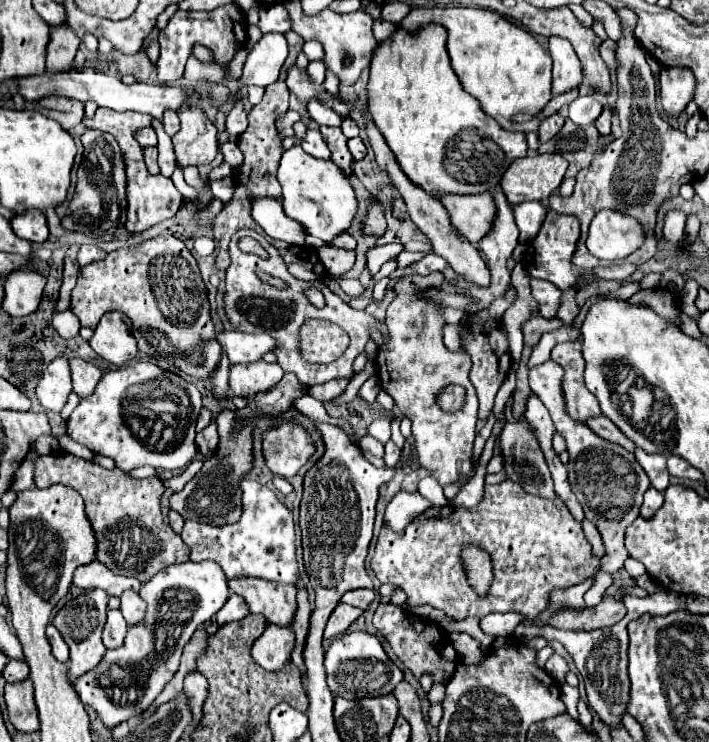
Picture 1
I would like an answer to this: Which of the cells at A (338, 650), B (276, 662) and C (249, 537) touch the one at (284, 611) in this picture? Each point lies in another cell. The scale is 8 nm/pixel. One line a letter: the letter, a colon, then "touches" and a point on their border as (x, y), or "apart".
A: apart
B: touches (280, 625)
C: touches (262, 579)

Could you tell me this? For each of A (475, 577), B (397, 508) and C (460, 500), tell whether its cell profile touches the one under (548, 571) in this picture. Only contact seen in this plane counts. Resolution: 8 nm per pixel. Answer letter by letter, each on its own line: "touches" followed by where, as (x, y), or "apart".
A: touches (465, 571)
B: touches (408, 524)
C: touches (472, 506)

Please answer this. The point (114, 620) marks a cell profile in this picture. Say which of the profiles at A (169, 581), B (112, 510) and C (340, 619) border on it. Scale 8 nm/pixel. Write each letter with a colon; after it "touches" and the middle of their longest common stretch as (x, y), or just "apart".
A: touches (121, 643)
B: apart
C: apart

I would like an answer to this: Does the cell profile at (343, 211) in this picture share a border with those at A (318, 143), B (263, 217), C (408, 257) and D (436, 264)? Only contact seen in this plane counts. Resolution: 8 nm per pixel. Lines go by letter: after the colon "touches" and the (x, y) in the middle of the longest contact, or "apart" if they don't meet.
A: touches (311, 154)
B: touches (291, 217)
C: apart
D: apart

